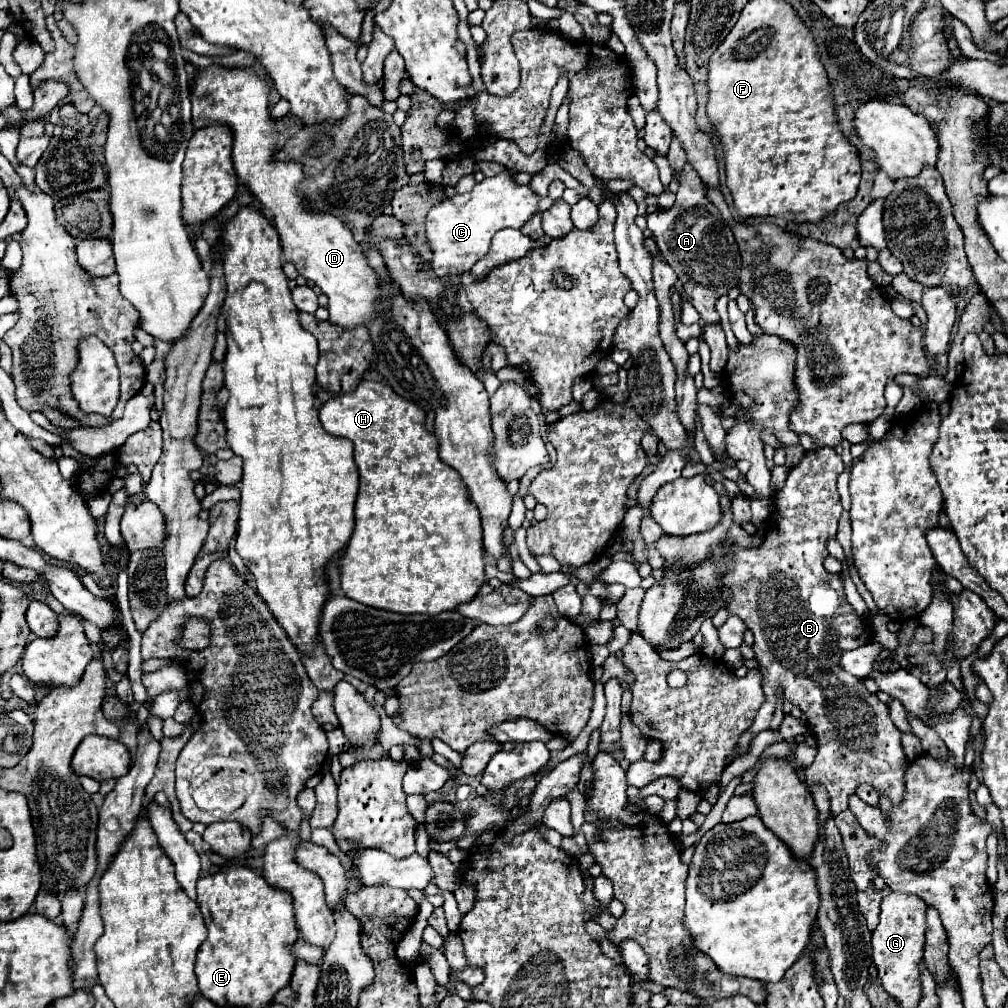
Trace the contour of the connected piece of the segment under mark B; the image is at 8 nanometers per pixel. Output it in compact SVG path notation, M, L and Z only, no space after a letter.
M825 447L819 451L807 451L805 457L799 461L799 465L789 471L785 487L773 499L773 509L767 521L765 539L761 547L757 549L735 547L733 553L729 555L729 571L723 575L723 583L731 591L731 601L727 605L729 613L737 615L747 625L747 629L751 629L755 635L753 651L755 651L755 659L763 669L763 691L767 697L767 701L757 711L751 729L747 729L743 737L739 737L739 749L735 757L745 755L755 735L769 729L771 715L775 711L775 691L777 687L783 687L785 699L789 699L805 713L809 731L817 737L817 755L813 765L805 769L805 783L809 787L825 785L831 799L833 815L847 809L849 795L853 795L853 791L863 783L875 787L881 797L889 797L893 807L897 807L905 795L905 771L907 771L907 757L903 753L899 739L901 731L889 719L889 707L881 703L873 693L869 693L863 687L861 679L847 675L839 667L839 655L845 649L857 649L873 639L867 619L859 617L853 611L853 607L847 603L841 577L827 573L823 567L823 561L829 555L825 541L829 537L835 537L837 521L843 511L835 487L837 477L843 469L845 465L835 449Z

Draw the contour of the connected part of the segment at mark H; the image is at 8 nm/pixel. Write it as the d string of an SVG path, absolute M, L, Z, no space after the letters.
M361 379L359 385L349 391L349 393L341 393L337 397L331 397L327 403L321 405L319 409L319 421L323 425L323 429L329 435L335 437L345 437L353 443L355 449L355 463L359 469L359 495L357 495L357 503L355 503L355 531L351 535L351 541L347 543L347 549L343 553L343 557L339 559L339 571L341 571L341 589L343 593L353 599L359 601L367 607L375 607L375 609L385 609L385 611L395 611L395 613L427 613L427 615L437 615L441 611L451 611L455 609L459 603L467 603L475 597L477 589L485 583L485 573L483 573L483 537L481 537L481 521L479 521L479 513L477 509L473 509L473 501L469 501L469 489L465 489L459 473L445 465L439 459L439 449L437 449L437 437L433 433L429 433L423 423L425 423L425 413L413 403L407 401L403 397L399 397L389 385L377 383L377 381L367 381Z

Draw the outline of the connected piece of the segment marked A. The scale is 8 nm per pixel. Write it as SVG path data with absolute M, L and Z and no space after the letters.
M689 163L683 169L675 205L663 213L647 215L647 229L653 233L663 259L683 283L685 295L691 299L693 307L707 323L717 323L719 315L715 313L715 301L739 283L741 257L731 229L717 207L705 199L703 183Z

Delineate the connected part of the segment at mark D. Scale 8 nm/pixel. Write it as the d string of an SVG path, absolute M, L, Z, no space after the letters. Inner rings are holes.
M209 65L197 69L195 83L191 85L191 103L193 103L193 127L203 129L213 123L227 125L233 135L233 167L237 173L239 183L251 191L251 195L259 201L259 205L273 215L275 229L281 237L281 249L283 249L283 259L293 263L297 273L303 275L305 279L313 281L321 293L329 297L329 321L343 325L343 327L353 327L353 325L363 325L367 319L373 317L373 311L377 309L377 299L379 299L379 277L377 273L369 267L363 251L359 249L357 241L353 239L351 231L331 213L321 213L313 211L309 203L303 199L303 193L299 191L299 185L303 181L303 169L301 163L289 159L289 161L277 161L275 159L275 147L279 141L279 133L275 129L277 121L271 117L269 109L269 83L259 77L251 67L223 67L223 65Z

